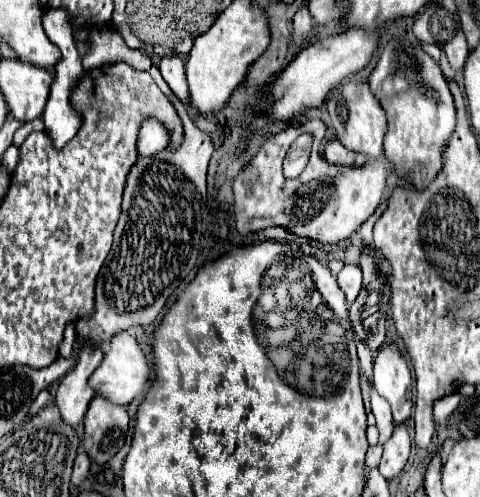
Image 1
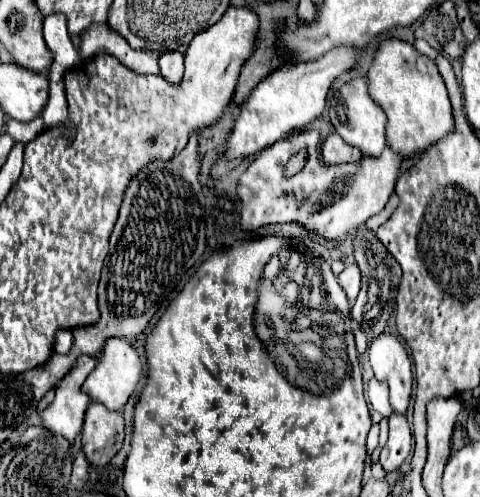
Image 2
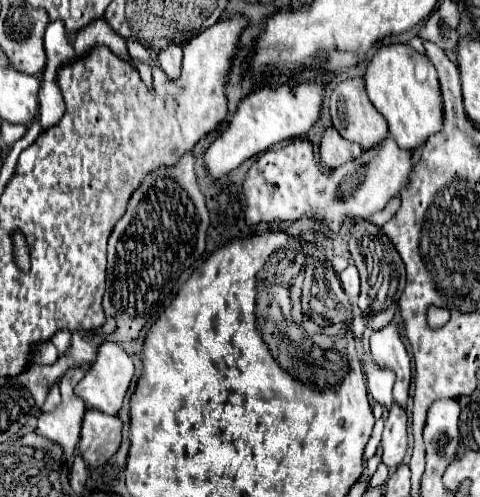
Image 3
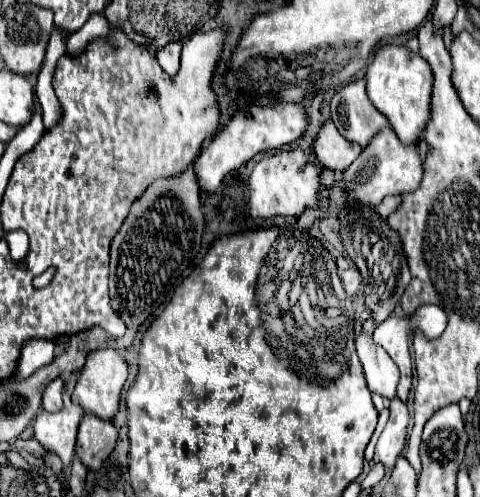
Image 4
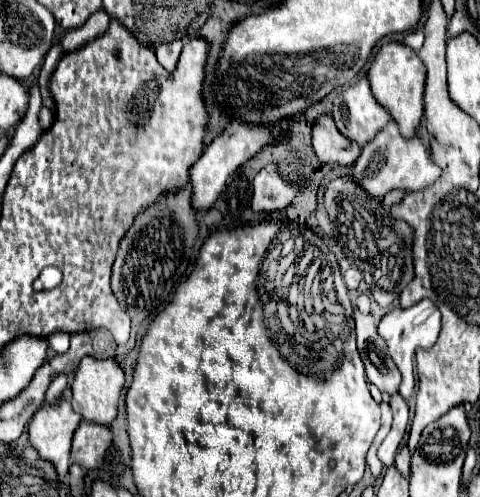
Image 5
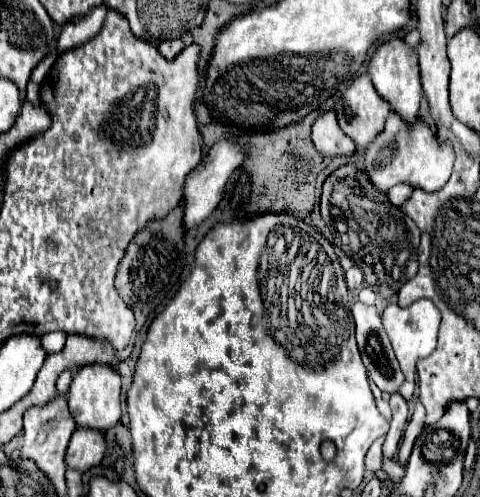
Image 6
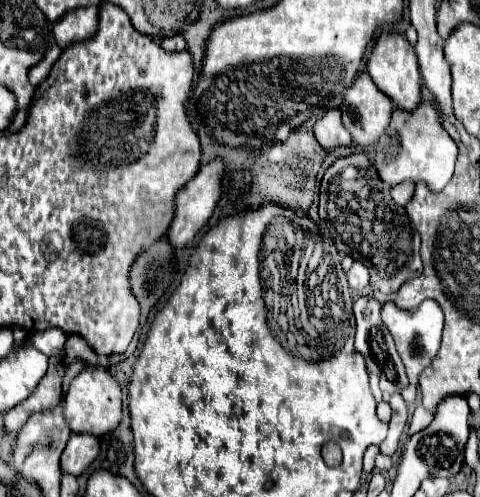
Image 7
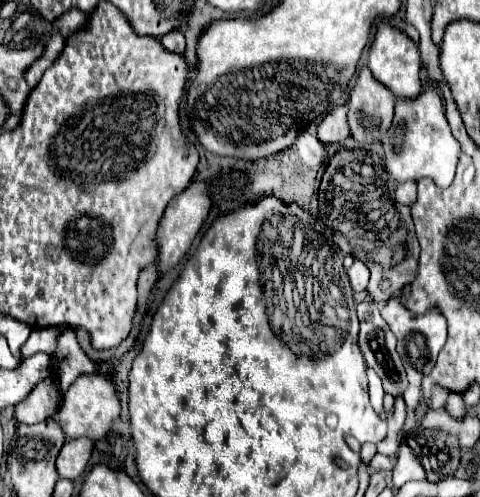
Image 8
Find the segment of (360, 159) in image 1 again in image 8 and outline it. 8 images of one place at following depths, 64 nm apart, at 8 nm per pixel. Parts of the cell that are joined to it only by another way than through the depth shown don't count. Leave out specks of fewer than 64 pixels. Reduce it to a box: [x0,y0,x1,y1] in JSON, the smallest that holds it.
[318,104,350,144]

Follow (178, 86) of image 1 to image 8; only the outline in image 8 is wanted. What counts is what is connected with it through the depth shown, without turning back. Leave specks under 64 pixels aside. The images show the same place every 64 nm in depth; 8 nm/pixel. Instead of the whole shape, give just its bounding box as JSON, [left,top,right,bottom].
[162,30,184,54]

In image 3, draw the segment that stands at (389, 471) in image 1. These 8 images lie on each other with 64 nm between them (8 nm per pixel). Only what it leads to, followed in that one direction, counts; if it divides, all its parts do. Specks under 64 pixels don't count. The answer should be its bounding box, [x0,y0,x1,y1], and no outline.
[382,404,408,468]

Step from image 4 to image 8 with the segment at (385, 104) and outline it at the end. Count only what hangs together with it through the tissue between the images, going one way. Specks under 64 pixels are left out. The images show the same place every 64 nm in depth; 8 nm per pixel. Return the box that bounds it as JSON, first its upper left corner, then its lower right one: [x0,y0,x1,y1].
[368,24,422,98]

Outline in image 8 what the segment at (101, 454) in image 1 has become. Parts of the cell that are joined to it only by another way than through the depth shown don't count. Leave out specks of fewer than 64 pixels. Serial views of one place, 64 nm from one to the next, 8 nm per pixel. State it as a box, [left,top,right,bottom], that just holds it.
[56,438,94,480]

